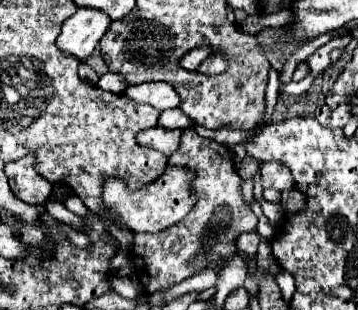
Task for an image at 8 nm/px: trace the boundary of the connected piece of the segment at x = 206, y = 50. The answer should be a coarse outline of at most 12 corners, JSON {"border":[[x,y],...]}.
{"border":[[210,46],[188,52],[180,66],[196,70],[211,53]]}

